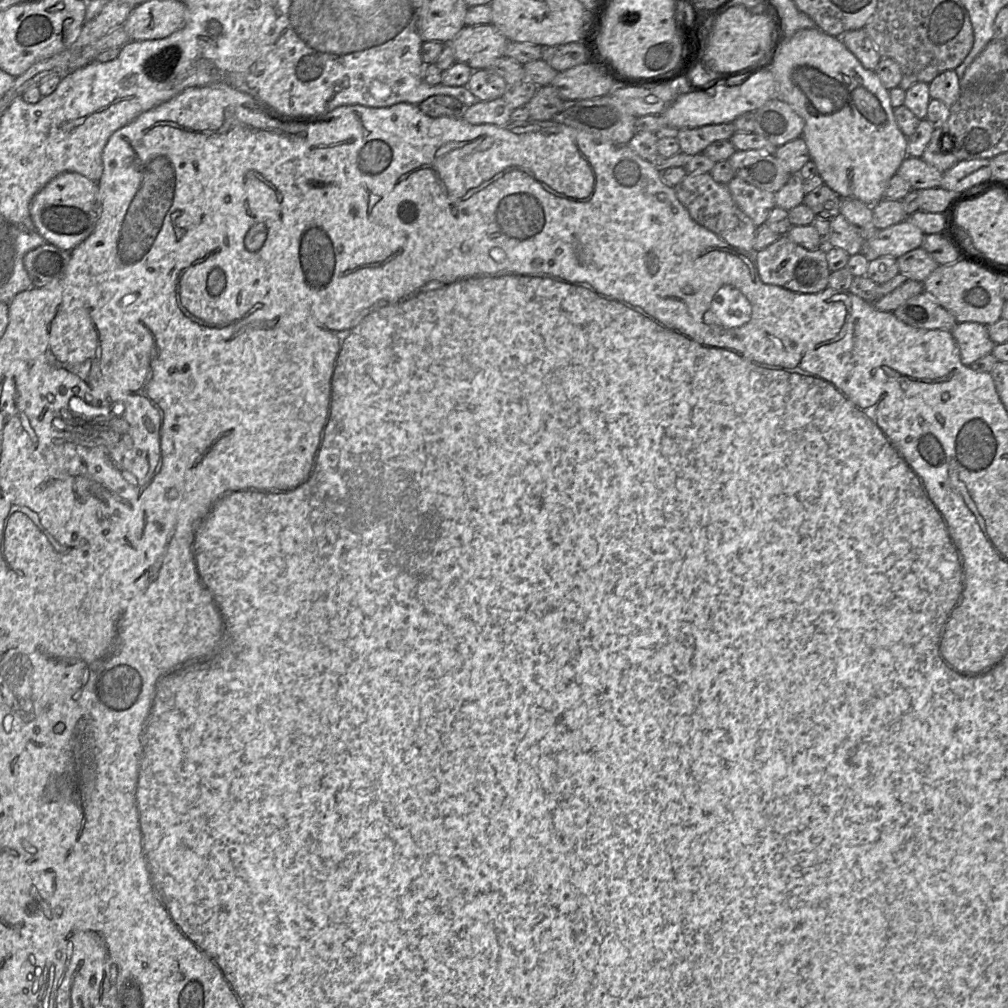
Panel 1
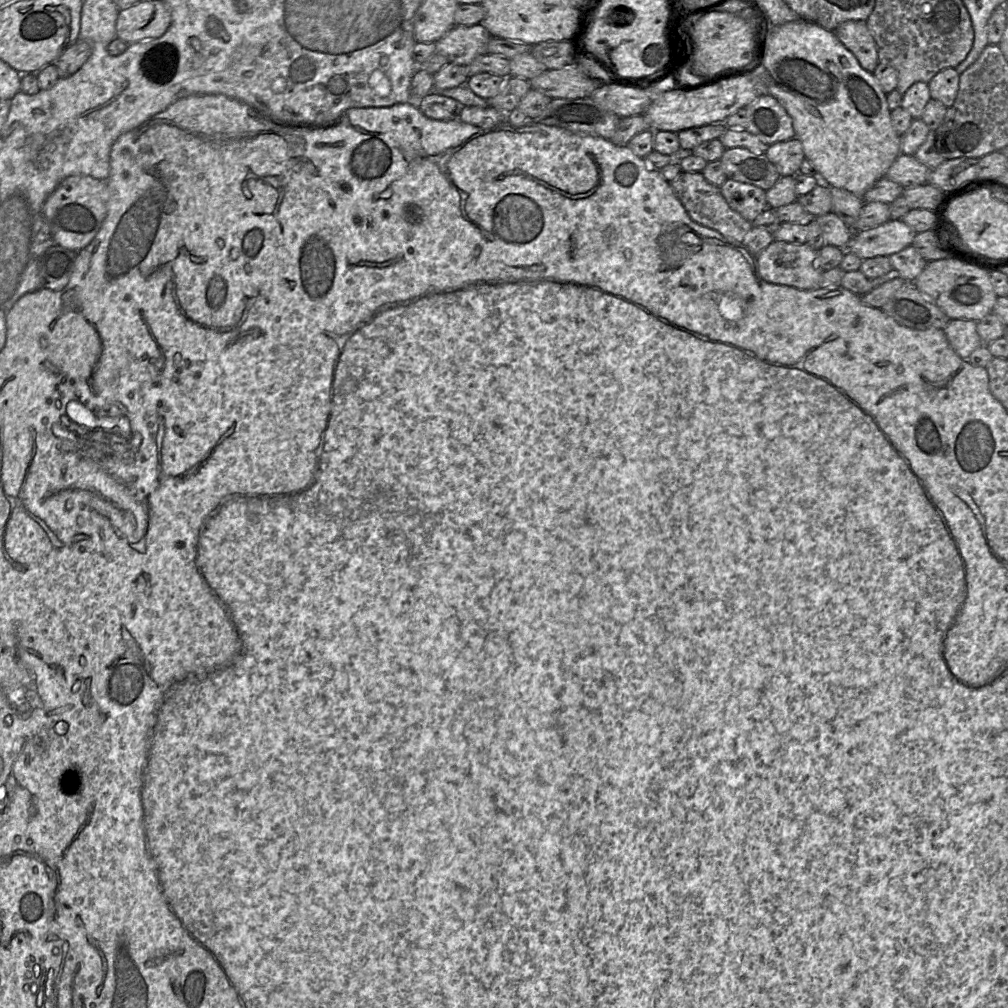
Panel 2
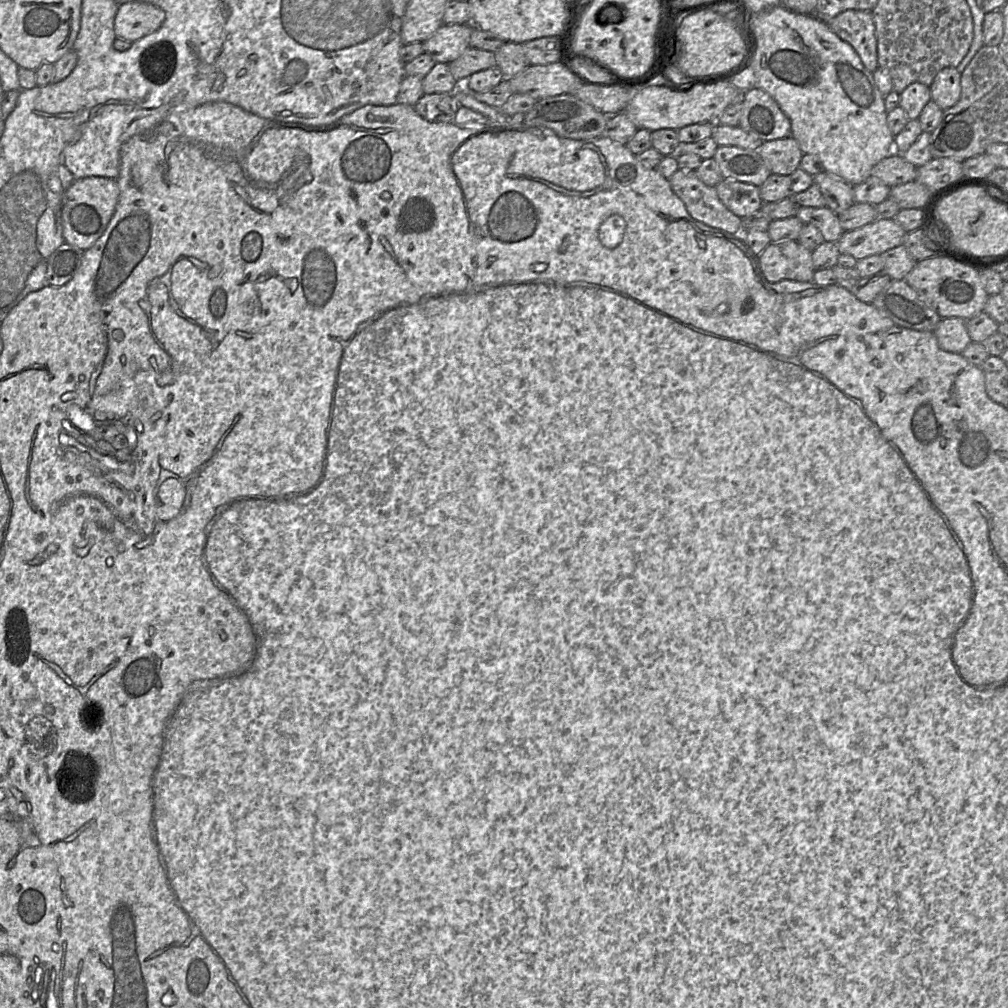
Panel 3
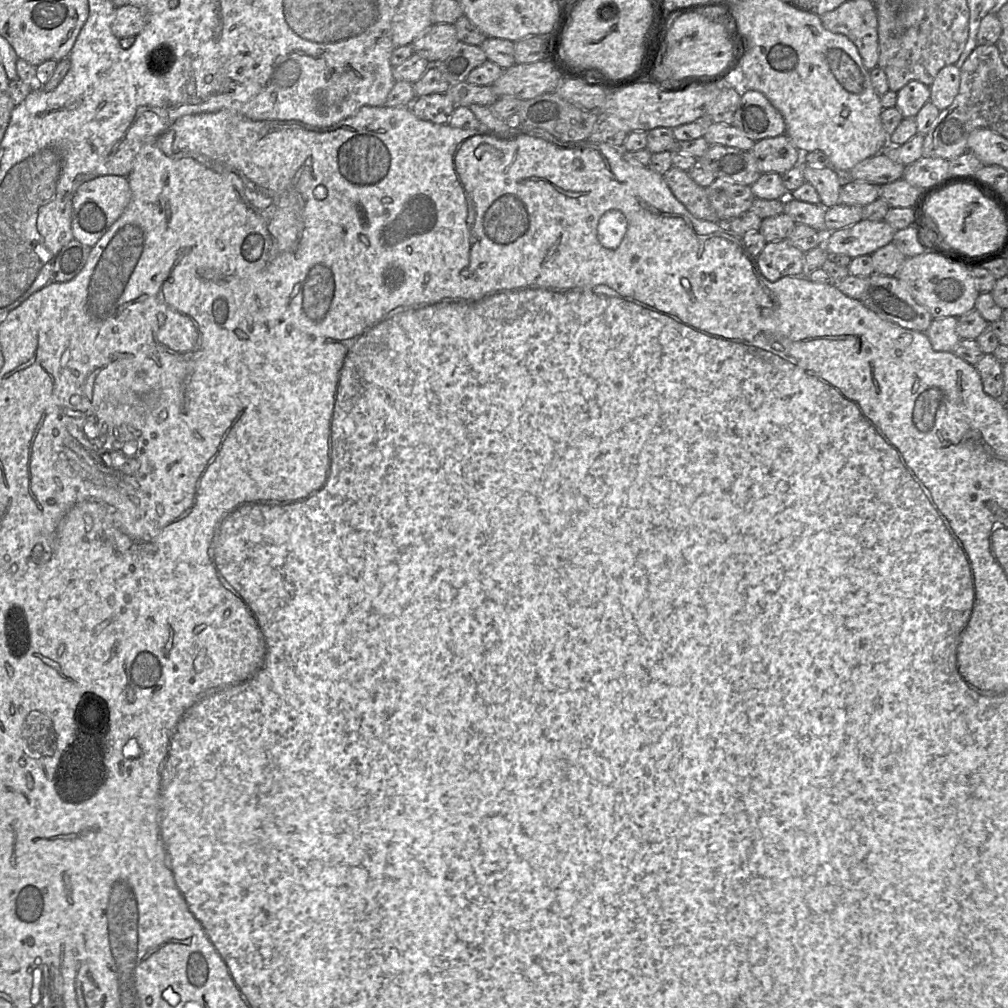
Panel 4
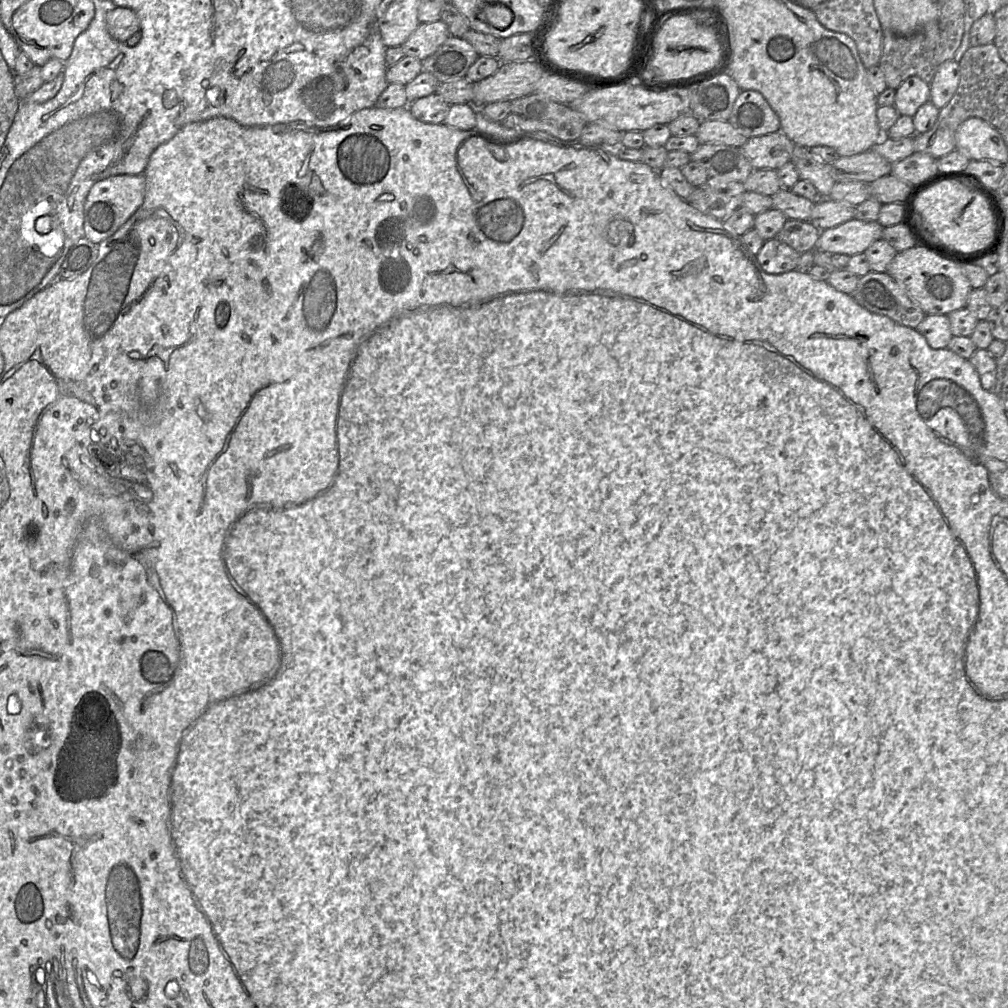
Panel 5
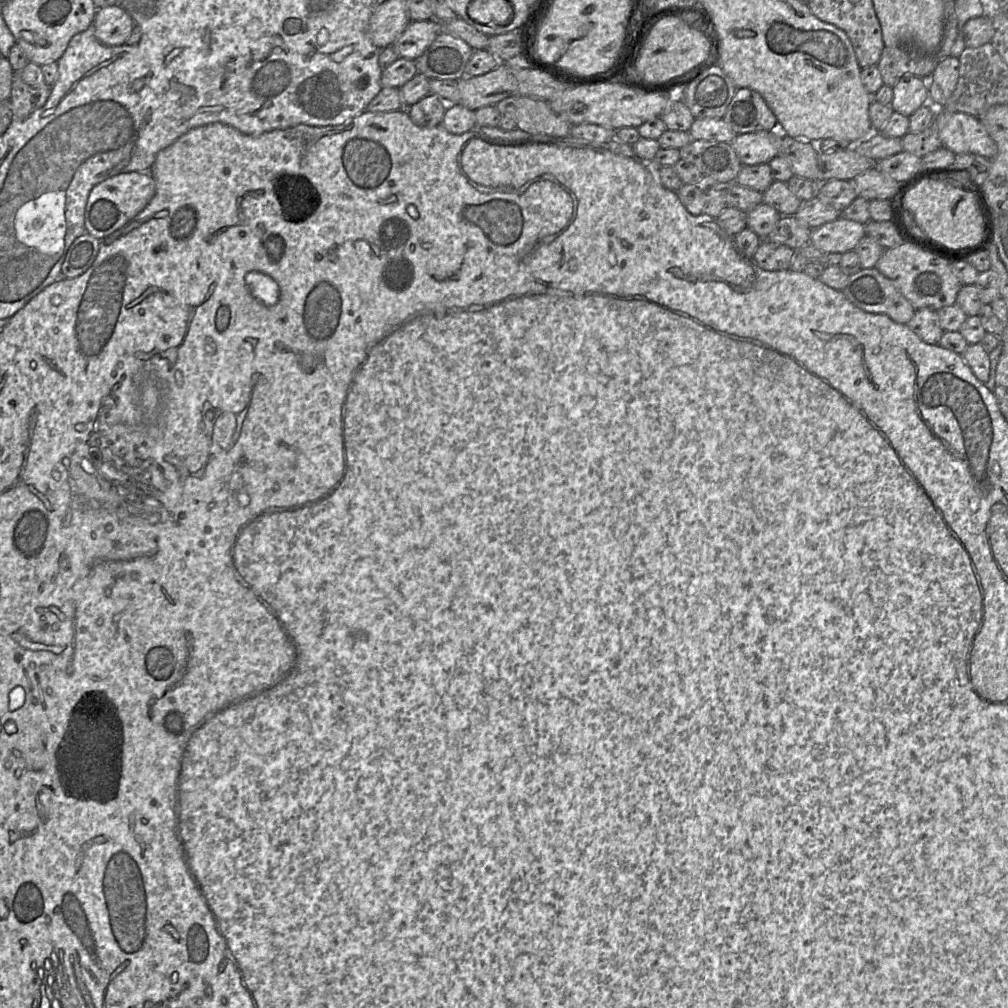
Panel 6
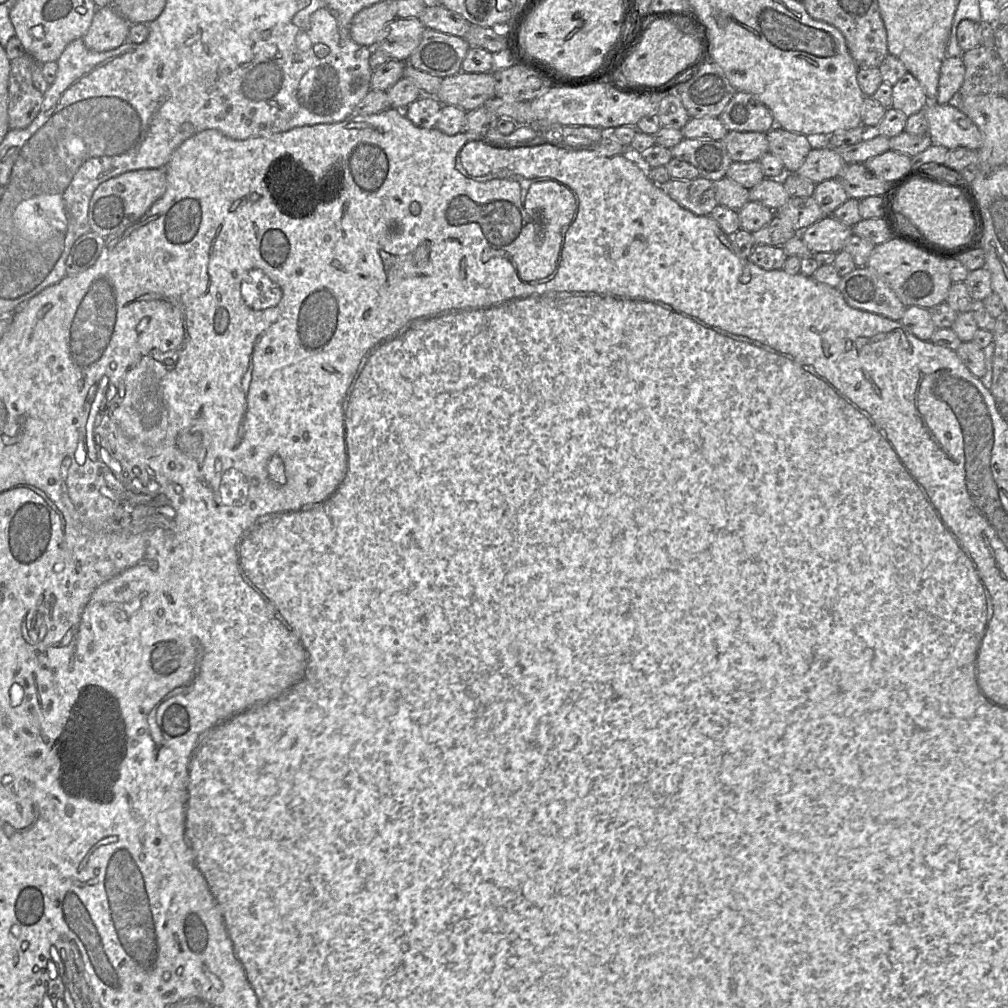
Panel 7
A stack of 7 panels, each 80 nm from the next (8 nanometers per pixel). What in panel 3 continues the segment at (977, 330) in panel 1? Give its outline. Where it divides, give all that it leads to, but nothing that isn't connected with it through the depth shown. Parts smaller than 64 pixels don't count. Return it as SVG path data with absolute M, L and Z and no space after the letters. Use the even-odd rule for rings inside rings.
M962 318L941 319L933 333L936 336L939 347L952 353L962 353L971 342L966 321Z

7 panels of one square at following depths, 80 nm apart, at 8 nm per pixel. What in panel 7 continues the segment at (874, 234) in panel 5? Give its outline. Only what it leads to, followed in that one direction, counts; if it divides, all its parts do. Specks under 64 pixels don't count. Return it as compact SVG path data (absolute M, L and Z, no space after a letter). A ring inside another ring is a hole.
M824 216L800 232L801 239L813 253L843 250L846 240L853 235L852 228L835 219Z

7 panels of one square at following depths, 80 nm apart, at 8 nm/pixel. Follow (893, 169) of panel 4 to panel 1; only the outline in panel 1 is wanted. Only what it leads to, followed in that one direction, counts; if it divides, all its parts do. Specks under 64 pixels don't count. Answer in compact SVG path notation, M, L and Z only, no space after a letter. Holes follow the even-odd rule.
M907 156L901 163L897 174L906 180L912 189L940 187L943 173L922 158Z

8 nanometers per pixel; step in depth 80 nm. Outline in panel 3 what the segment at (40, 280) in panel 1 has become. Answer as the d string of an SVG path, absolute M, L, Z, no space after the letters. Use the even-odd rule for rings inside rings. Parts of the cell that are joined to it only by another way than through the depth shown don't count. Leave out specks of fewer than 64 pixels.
M64 243L47 258L47 283L63 286L69 282L81 265L84 250Z

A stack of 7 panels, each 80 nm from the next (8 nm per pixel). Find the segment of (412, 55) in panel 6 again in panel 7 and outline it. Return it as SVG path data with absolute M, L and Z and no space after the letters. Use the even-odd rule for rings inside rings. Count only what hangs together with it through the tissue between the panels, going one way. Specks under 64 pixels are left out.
M397 17L389 26L387 35L375 46L391 59L407 61L419 45L425 26L418 19Z

